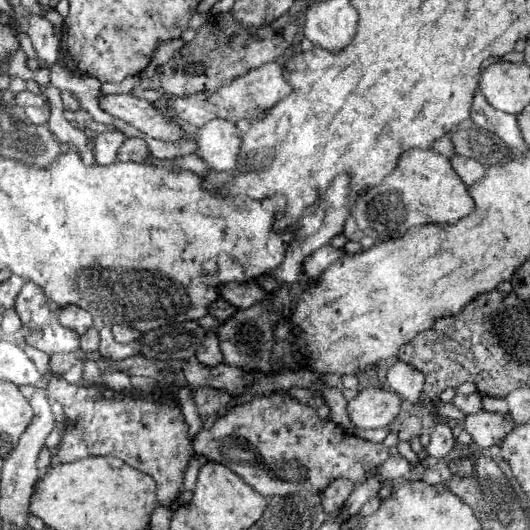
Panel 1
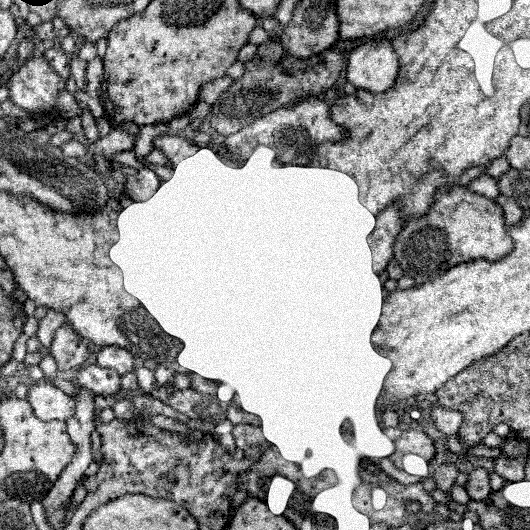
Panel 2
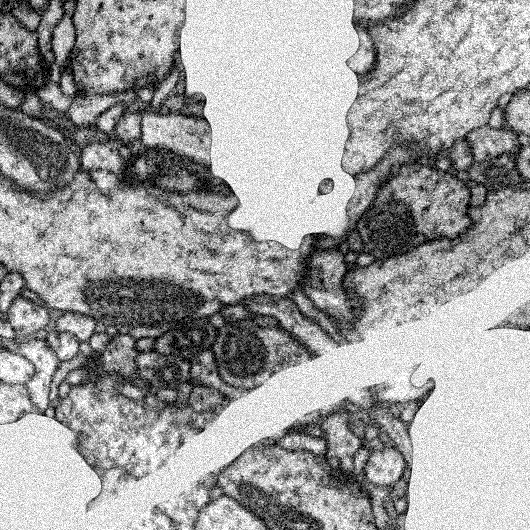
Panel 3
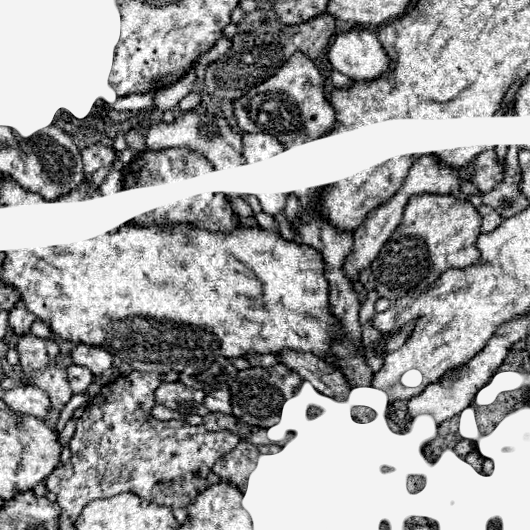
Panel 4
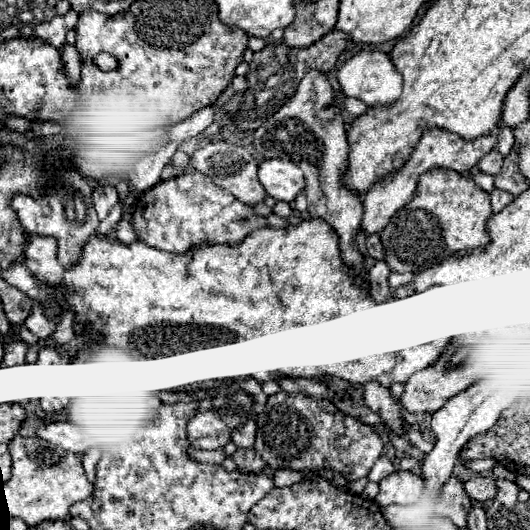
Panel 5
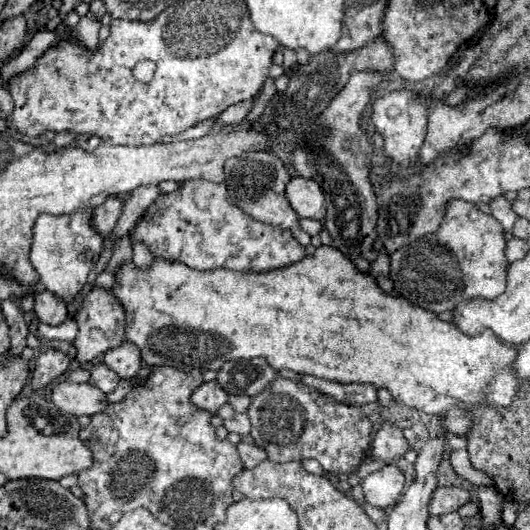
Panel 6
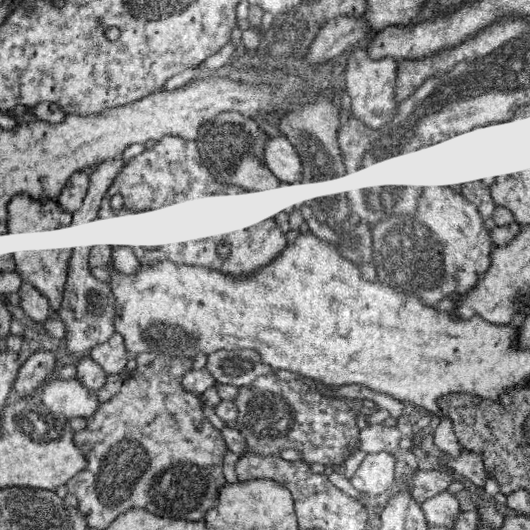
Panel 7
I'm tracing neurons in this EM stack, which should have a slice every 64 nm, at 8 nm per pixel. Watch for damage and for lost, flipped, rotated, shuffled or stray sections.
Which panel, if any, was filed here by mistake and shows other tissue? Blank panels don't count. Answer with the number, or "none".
none

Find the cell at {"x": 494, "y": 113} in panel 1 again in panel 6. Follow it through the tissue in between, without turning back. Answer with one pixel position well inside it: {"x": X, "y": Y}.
{"x": 500, "y": 209}

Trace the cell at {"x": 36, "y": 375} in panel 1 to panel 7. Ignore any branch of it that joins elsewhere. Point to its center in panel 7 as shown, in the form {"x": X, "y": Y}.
{"x": 70, "y": 397}

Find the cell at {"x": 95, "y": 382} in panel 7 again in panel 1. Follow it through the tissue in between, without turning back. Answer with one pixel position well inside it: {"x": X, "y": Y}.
{"x": 55, "y": 339}

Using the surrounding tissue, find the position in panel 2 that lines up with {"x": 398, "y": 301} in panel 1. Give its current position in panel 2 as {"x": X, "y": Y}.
{"x": 437, "y": 341}

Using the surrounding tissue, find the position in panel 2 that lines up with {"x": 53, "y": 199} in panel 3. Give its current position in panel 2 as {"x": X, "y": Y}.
{"x": 87, "y": 233}

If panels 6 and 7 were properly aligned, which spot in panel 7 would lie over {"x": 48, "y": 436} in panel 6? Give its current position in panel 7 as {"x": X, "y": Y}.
{"x": 37, "y": 443}

